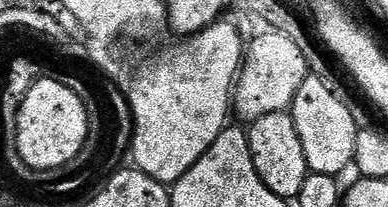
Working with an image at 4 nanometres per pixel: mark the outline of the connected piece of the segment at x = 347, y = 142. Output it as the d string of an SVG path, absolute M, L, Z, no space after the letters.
M312 74L299 86L299 94L295 94L291 105L291 115L295 122L295 134L299 134L299 142L303 142L303 158L307 158L310 173L340 177L345 167L353 164L355 140L358 134L355 118L351 118L351 110L319 82Z

